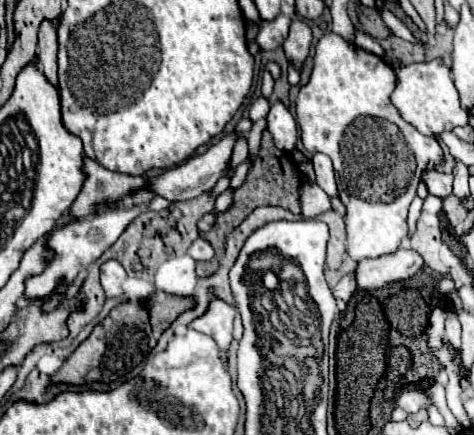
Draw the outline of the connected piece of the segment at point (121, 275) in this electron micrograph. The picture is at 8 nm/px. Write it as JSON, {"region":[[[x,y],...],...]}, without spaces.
{"region":[[[109,260],[101,266],[101,284],[103,284],[107,298],[123,296],[125,278],[127,278],[127,272],[117,260]]]}

